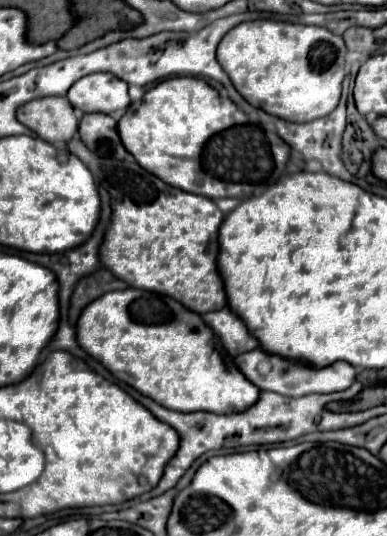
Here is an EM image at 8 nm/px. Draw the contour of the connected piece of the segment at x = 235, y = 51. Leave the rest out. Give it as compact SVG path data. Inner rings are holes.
M272 20L242 22L218 46L218 62L222 62L242 98L272 116L292 122L324 118L336 108L346 76L344 56L346 46L342 36L320 26Z

